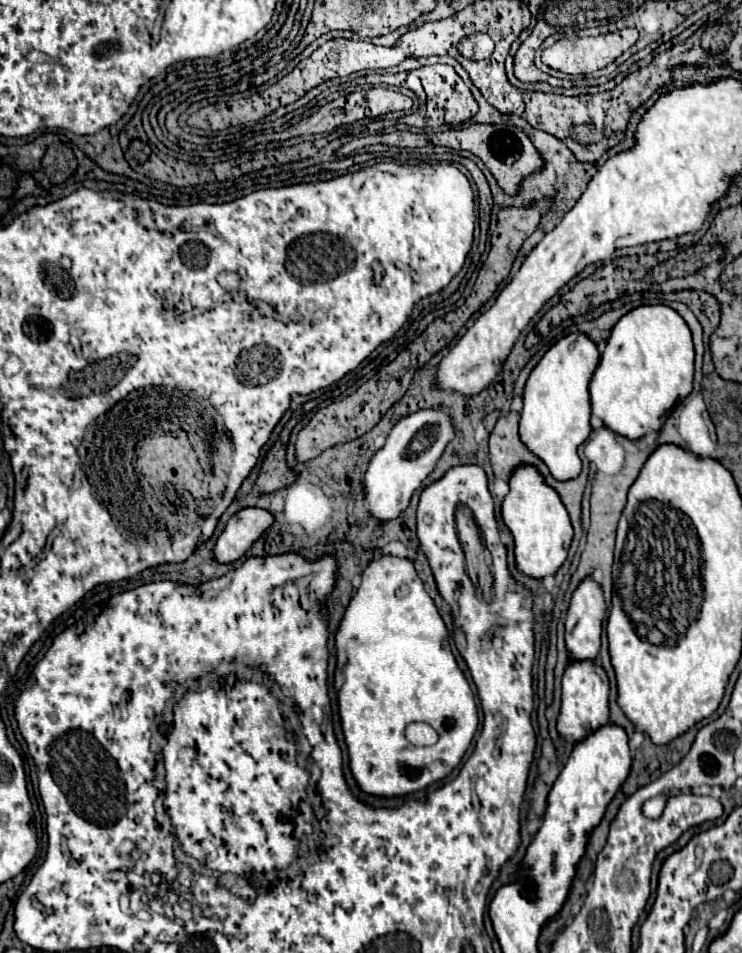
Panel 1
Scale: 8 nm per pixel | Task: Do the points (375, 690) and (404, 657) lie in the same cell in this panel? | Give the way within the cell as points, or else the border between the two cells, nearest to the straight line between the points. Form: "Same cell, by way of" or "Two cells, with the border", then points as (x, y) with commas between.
Same cell, by way of (395, 678)

